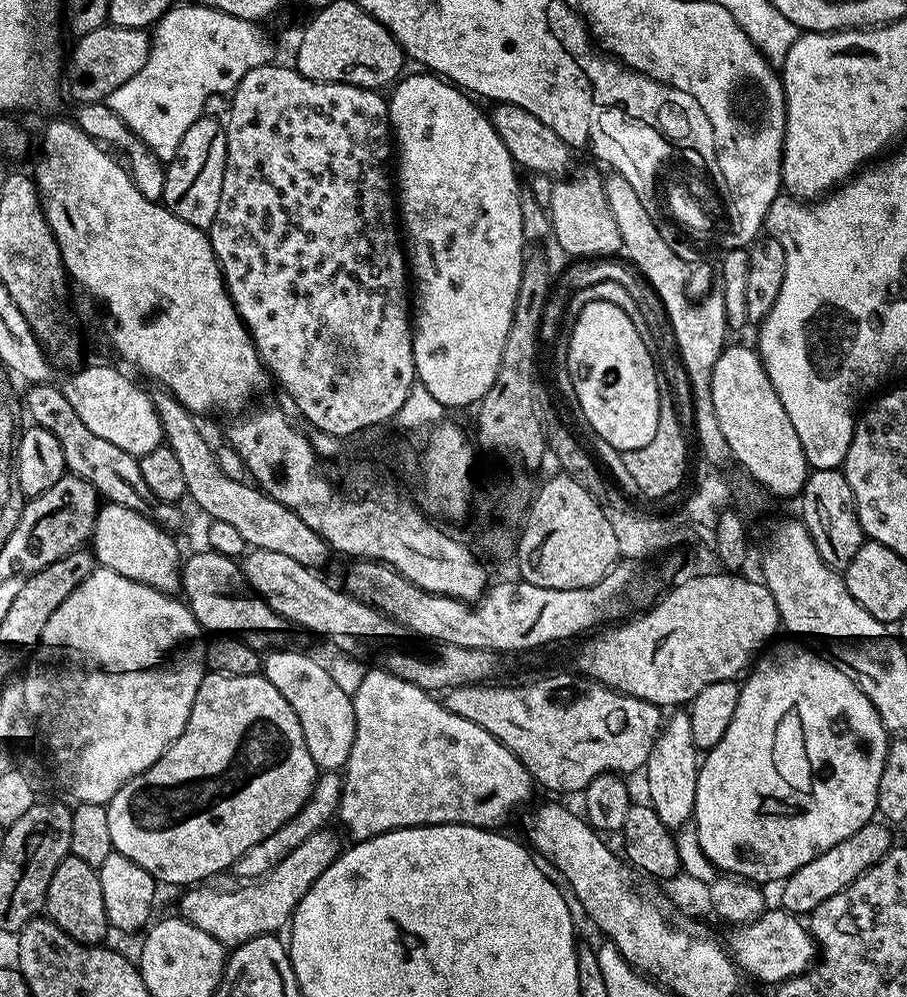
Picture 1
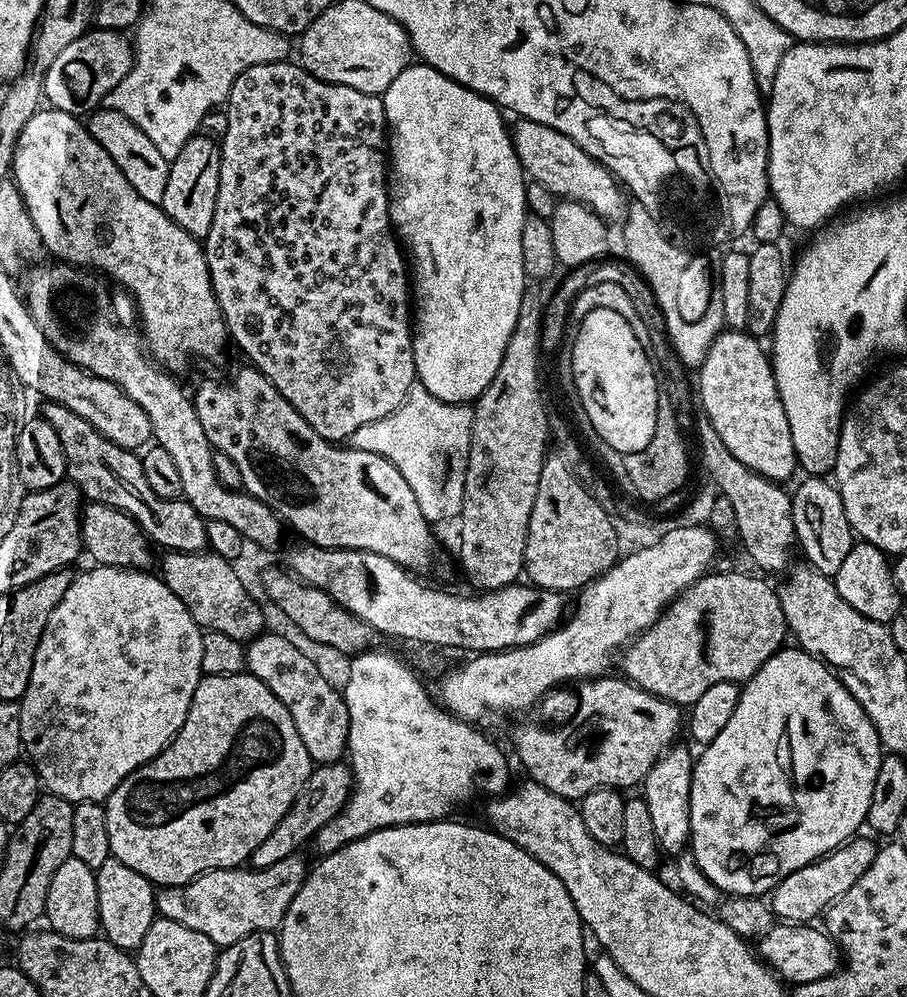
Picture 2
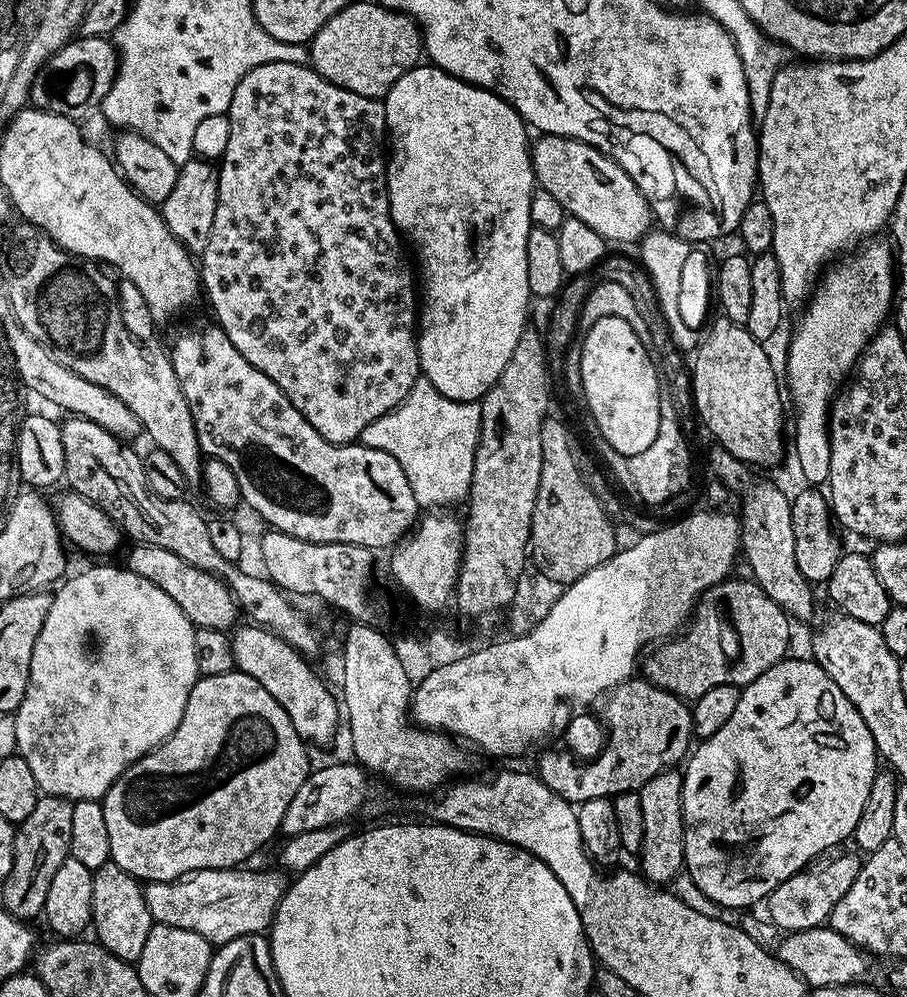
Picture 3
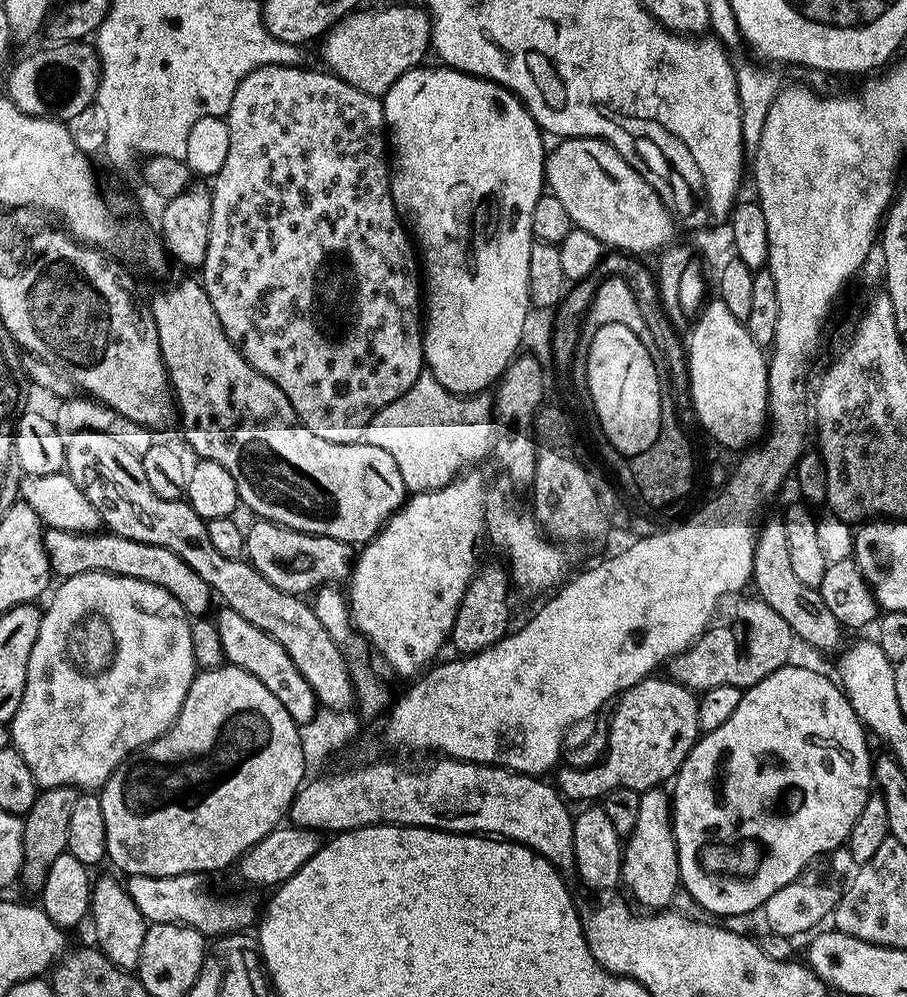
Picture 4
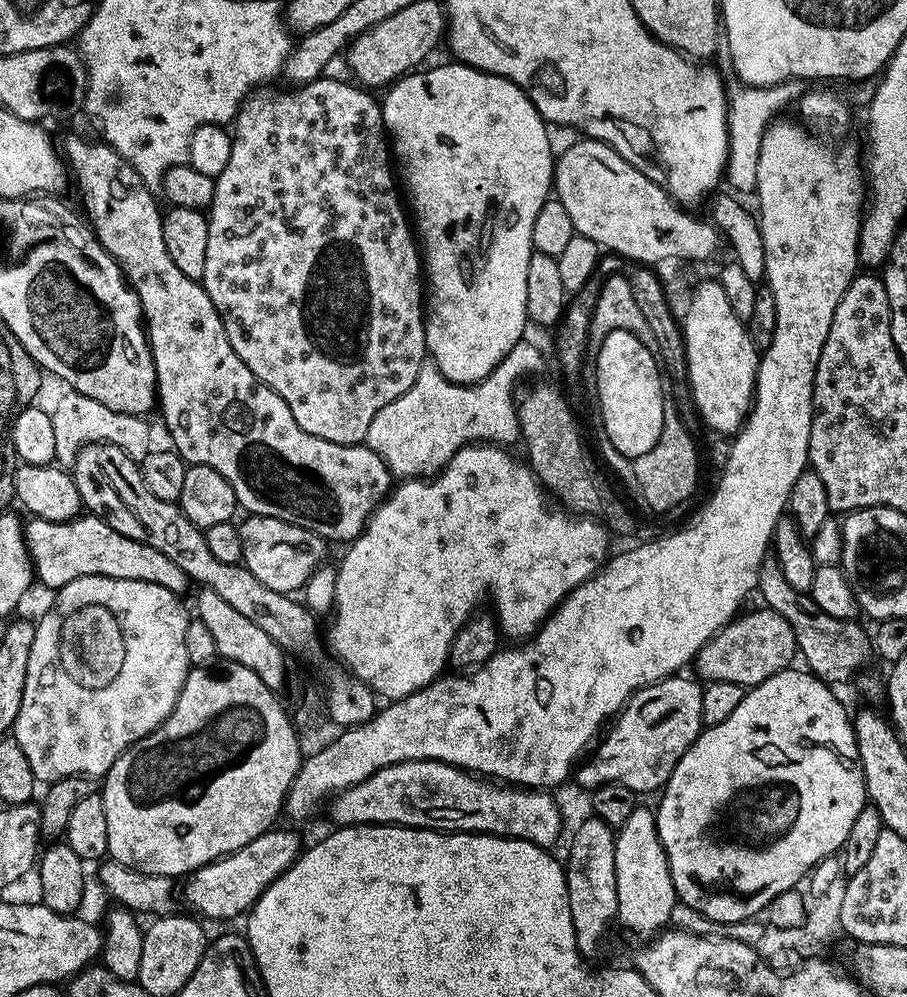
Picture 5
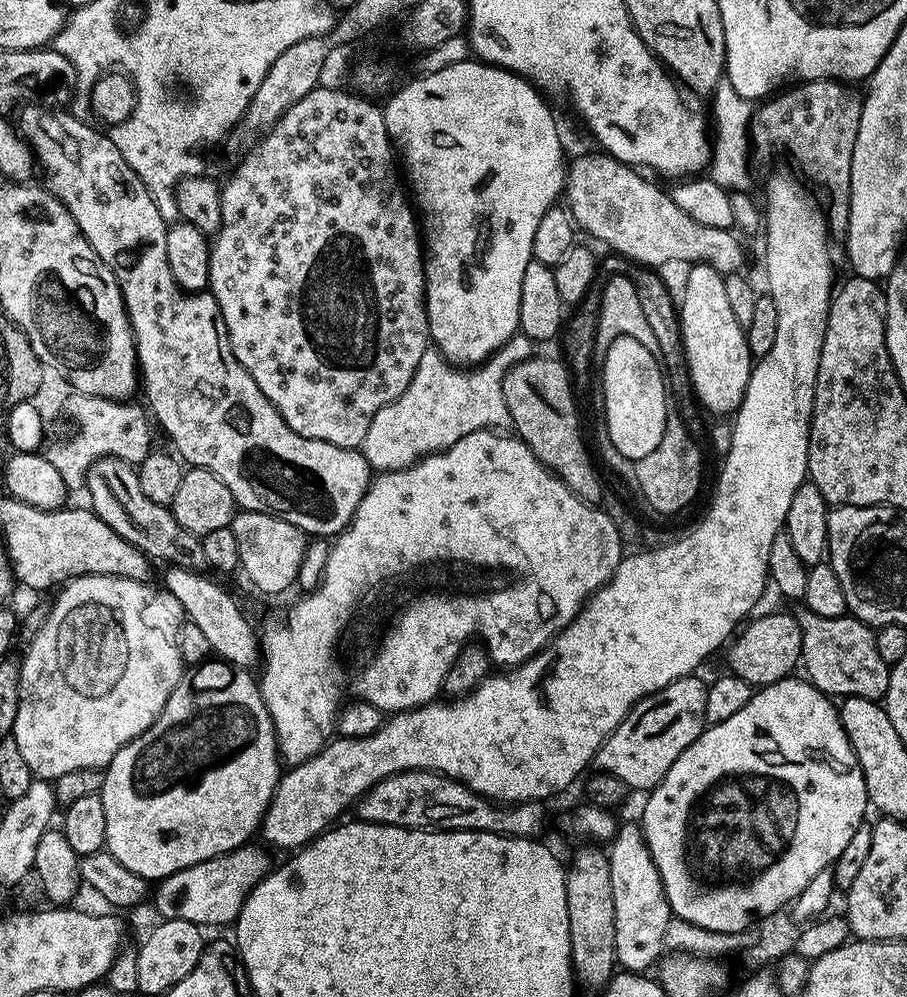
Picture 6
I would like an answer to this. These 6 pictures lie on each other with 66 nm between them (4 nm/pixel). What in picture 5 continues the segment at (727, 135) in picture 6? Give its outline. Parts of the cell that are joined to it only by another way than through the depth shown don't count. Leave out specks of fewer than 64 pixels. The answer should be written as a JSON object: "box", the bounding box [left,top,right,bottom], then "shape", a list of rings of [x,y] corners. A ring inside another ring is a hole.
{"box":[726,80,810,194],"shape":[[[784,80],[780,84],[771,84],[768,88],[733,87],[728,94],[728,166],[726,184],[736,194],[755,193],[758,182],[758,154],[762,154],[762,138],[769,124],[781,115],[783,108],[797,103],[810,84],[806,80]]]}

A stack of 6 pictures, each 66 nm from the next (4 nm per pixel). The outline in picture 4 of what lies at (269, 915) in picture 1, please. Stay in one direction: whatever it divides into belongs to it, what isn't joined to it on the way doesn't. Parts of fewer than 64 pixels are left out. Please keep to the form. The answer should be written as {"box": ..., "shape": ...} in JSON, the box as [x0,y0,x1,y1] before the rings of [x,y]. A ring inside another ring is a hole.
{"box":[126,872,258,938],"shape":[[[199,872],[177,876],[128,876],[126,887],[149,925],[184,924],[198,930],[205,938],[219,938],[243,933],[247,924],[257,923],[258,908],[256,912],[255,906],[246,897],[232,896],[223,900],[220,896],[212,896],[204,880],[207,879]]]}

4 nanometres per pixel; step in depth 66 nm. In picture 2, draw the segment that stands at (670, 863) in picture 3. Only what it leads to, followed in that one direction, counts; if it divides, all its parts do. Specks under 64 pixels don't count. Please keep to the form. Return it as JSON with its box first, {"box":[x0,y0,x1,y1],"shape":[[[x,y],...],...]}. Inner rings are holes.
{"box":[642,746,693,854],"shape":[[[673,746],[654,762],[650,774],[646,774],[642,785],[642,799],[650,810],[650,823],[654,826],[654,838],[661,853],[679,854],[689,847],[690,830],[690,786],[692,785],[693,753],[681,746]]]}

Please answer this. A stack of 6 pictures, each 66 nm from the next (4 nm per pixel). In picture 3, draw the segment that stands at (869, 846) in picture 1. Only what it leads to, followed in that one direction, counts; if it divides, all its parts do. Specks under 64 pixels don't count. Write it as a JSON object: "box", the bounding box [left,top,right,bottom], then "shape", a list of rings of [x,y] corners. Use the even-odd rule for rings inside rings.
{"box":[767,856,861,933],"shape":[[[835,856],[831,857],[833,860],[829,864],[824,864],[821,868],[813,867],[811,870],[795,872],[768,895],[767,919],[771,920],[781,933],[821,927],[831,917],[834,906],[842,902],[842,894],[846,894],[846,890],[854,886],[854,878],[858,878],[860,873],[861,857]]]}

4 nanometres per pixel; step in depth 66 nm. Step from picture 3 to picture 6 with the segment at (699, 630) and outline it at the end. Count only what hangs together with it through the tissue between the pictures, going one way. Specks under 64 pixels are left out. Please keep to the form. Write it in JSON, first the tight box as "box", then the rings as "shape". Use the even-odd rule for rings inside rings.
{"box":[731,612,802,686],"shape":[[[772,612],[769,616],[758,617],[752,625],[750,624],[731,641],[731,671],[753,686],[773,684],[791,677],[795,673],[792,671],[801,663],[802,654],[802,630],[795,615],[788,613],[787,616],[784,612]]]}

